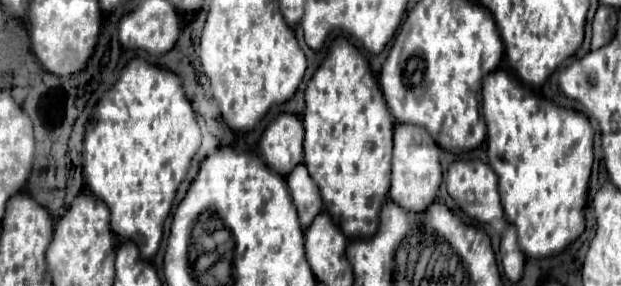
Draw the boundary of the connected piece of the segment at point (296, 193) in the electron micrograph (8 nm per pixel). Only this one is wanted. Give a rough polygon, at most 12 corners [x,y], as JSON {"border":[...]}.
{"border":[[298,165],[288,177],[302,227],[310,227],[322,213],[318,187],[306,165]]}

